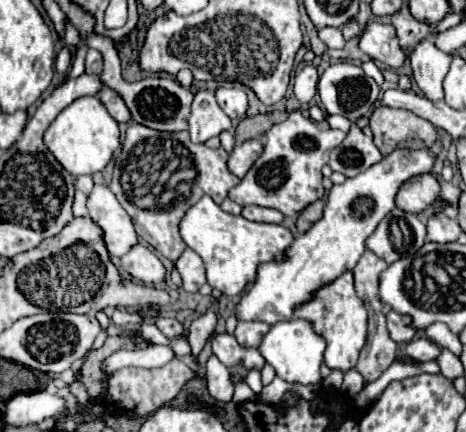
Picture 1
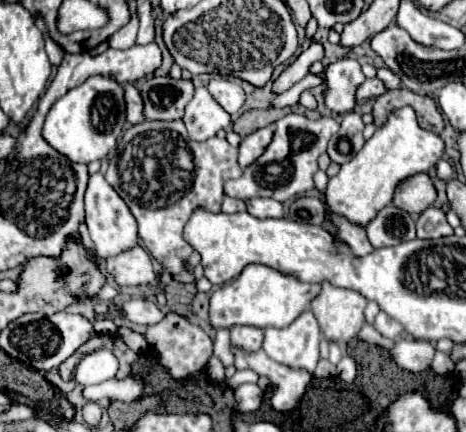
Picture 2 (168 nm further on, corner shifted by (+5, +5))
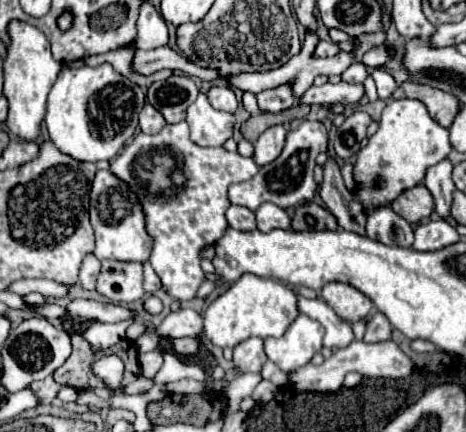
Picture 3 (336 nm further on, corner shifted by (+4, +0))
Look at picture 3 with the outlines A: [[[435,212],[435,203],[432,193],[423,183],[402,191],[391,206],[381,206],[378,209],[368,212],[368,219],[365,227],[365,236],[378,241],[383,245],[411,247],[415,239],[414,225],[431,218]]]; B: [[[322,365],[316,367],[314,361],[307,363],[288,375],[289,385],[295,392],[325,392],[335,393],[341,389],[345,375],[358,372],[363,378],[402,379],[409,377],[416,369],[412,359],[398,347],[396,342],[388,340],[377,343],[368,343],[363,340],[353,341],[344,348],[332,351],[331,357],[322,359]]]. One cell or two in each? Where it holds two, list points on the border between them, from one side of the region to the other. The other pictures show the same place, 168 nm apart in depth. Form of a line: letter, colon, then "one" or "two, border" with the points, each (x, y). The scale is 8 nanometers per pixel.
A: two, border (391, 206), (395, 212), (413, 225)
B: one

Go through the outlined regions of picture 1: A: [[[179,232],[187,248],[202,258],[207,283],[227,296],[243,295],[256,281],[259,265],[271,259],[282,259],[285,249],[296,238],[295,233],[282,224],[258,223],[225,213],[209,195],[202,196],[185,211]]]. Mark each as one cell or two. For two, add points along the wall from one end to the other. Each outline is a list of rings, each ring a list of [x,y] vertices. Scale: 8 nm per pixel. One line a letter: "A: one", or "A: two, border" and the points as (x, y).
A: one

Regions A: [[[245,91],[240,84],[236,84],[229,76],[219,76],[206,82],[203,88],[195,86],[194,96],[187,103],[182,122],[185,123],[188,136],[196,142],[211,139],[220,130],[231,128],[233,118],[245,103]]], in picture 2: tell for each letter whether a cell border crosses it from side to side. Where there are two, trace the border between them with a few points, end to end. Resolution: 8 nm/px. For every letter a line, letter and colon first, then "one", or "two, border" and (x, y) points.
A: two, border (206, 85), (210, 95), (227, 112), (234, 116)

